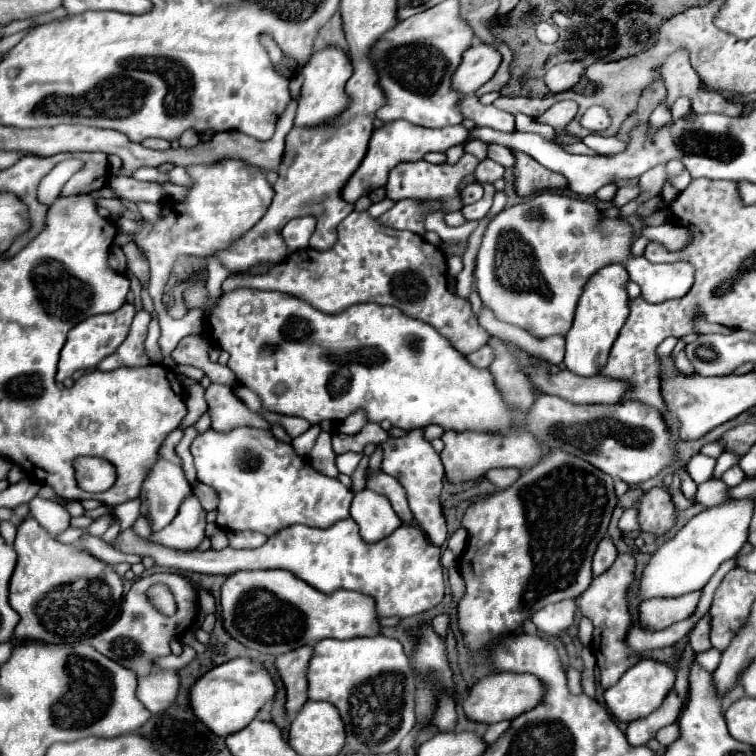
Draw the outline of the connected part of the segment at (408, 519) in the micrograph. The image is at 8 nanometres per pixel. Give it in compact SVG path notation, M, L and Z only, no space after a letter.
M386 473L370 475L370 477L366 477L366 489L378 491L380 495L388 497L390 503L392 503L392 509L394 509L396 515L402 519L402 523L412 523L412 521L414 521L412 511L410 511L410 507L408 507L406 491L404 491L404 487L400 485L400 481L398 481L396 477L386 475Z

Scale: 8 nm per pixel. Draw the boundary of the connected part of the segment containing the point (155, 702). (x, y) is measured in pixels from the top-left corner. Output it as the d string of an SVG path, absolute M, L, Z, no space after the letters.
M156 671L154 675L148 675L146 679L138 681L136 697L150 713L162 713L176 699L178 687L180 681L176 673Z

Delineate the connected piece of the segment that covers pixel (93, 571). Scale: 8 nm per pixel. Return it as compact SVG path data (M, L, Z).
M32 517L18 525L14 549L18 563L10 579L10 605L20 615L14 631L18 641L76 643L102 633L114 623L120 611L122 579L112 565L94 559L88 551L56 541Z

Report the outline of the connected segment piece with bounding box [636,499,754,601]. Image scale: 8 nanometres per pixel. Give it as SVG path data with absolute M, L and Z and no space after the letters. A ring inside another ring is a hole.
M736 499L704 509L692 517L672 539L662 543L652 553L638 583L638 601L648 601L654 597L682 597L690 591L700 591L716 573L720 563L734 557L746 543L752 509L754 499Z

